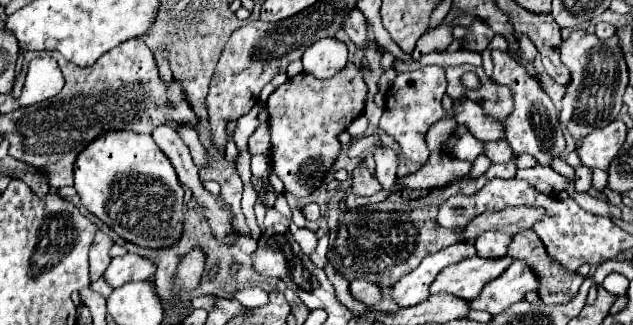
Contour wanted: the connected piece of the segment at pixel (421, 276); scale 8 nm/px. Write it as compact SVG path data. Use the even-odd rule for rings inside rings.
M454 243L452 247L444 247L444 251L436 251L436 255L428 255L414 271L404 275L394 285L394 291L392 291L394 301L398 305L410 307L428 299L430 295L428 287L444 267L452 263L460 263L462 259L470 259L474 255L476 255L476 249L472 243Z

